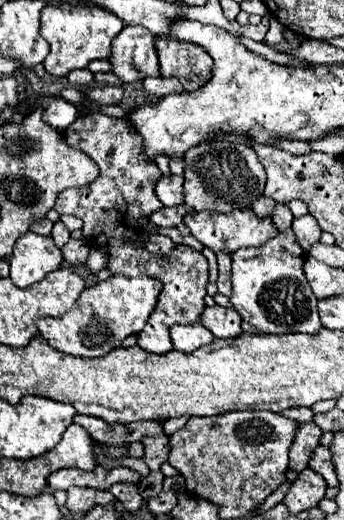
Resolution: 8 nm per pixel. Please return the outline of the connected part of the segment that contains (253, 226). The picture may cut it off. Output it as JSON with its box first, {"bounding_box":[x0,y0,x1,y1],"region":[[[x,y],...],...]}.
{"bounding_box":[184,211,276,253],"region":[[[200,211],[200,213],[192,213],[184,217],[184,223],[188,225],[190,233],[202,241],[208,249],[212,249],[214,253],[220,251],[228,251],[234,253],[242,247],[260,247],[264,245],[268,239],[272,239],[272,235],[276,235],[276,227],[272,223],[272,217],[264,217],[258,219],[254,215],[254,211],[232,211],[228,215],[222,213],[210,213],[210,211]]]}

